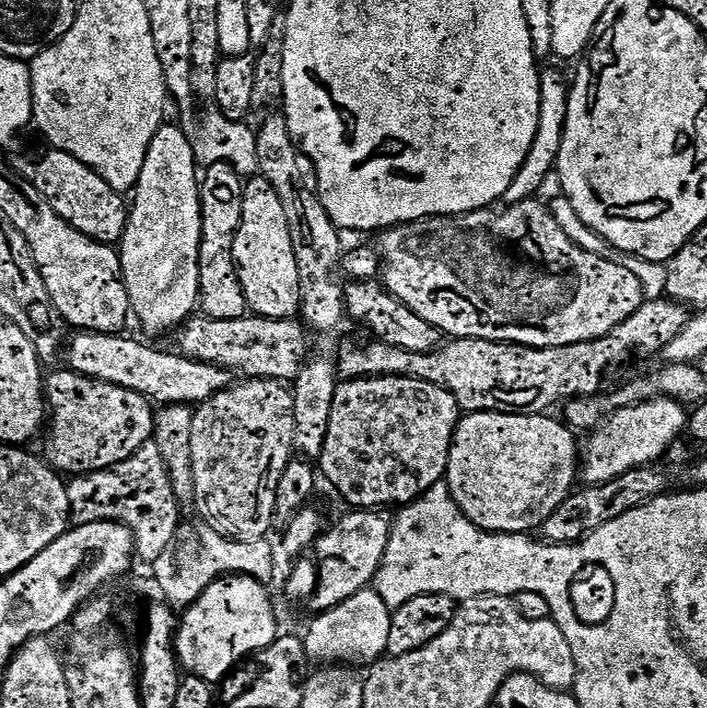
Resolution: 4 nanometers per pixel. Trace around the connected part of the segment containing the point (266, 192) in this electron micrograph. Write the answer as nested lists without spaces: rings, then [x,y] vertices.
[[[252,178],[244,184],[242,218],[234,238],[232,259],[236,261],[236,273],[244,291],[249,309],[257,316],[275,320],[291,320],[300,311],[298,265],[295,262],[294,246],[288,229],[286,211],[273,184],[263,178]]]

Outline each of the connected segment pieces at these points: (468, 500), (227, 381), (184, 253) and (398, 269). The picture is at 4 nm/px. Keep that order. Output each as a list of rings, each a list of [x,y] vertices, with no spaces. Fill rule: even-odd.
[[[474,412],[456,425],[446,483],[452,501],[475,528],[493,534],[535,533],[562,506],[564,499],[572,495],[578,484],[577,433],[557,417],[556,420],[552,414],[514,416],[510,412]]]
[[[80,332],[66,348],[67,367],[77,374],[98,379],[104,383],[136,391],[149,401],[160,406],[186,404],[199,406],[216,392],[222,392],[233,383],[233,373],[213,364],[188,360],[172,352],[155,352],[148,344],[127,340],[124,334],[103,334],[101,332]]]
[[[165,123],[154,134],[142,174],[134,189],[136,205],[127,213],[124,234],[118,241],[120,265],[124,285],[128,291],[128,306],[137,320],[152,336],[163,332],[175,333],[197,311],[200,302],[200,239],[202,218],[200,217],[200,180],[196,155],[192,142],[183,127]]]
[[[528,199],[518,202],[516,205],[505,207],[501,211],[503,217],[500,223],[496,224],[496,234],[474,234],[476,228],[472,228],[472,232],[464,232],[464,228],[456,228],[456,224],[440,224],[440,216],[432,216],[431,218],[421,222],[402,222],[395,228],[389,228],[379,237],[380,246],[378,252],[383,257],[382,264],[382,283],[394,298],[401,300],[410,310],[414,310],[414,314],[418,314],[418,318],[422,318],[422,322],[430,322],[430,326],[434,326],[441,334],[448,338],[458,340],[484,340],[484,330],[482,330],[482,320],[478,316],[478,312],[472,306],[482,306],[482,310],[486,310],[486,304],[492,308],[512,308],[512,314],[516,314],[516,318],[522,318],[524,312],[524,330],[516,330],[516,328],[508,328],[502,330],[502,344],[521,344],[527,348],[557,348],[558,346],[574,346],[578,342],[591,342],[602,338],[606,334],[610,334],[610,330],[614,330],[614,326],[618,326],[622,322],[626,322],[626,318],[630,318],[630,314],[634,314],[634,310],[641,308],[645,302],[643,287],[640,285],[640,278],[624,268],[623,263],[612,261],[612,258],[596,256],[585,249],[580,248],[574,241],[563,233],[560,236],[554,230],[546,228],[554,228],[553,216],[546,216],[537,211],[537,202],[535,199]],[[518,228],[528,230],[536,230],[534,238],[538,238],[538,242],[542,242],[544,246],[544,254],[548,260],[562,260],[562,256],[584,256],[584,264],[546,264],[546,280],[538,282],[524,282],[524,284],[516,284],[512,280],[510,288],[506,284],[506,278],[510,276],[496,276],[496,274],[508,274],[504,270],[498,268],[500,262],[500,254],[496,254],[498,250],[498,242],[496,238],[500,238],[500,234],[514,238],[514,234],[518,234]],[[454,298],[464,298],[470,300],[470,304],[464,304],[460,300]],[[506,298],[520,298],[520,302],[510,302]]]

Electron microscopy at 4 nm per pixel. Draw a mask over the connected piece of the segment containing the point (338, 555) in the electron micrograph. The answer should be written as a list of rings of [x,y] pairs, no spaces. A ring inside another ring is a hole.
[[[348,510],[345,516],[332,529],[321,531],[314,545],[315,563],[318,565],[320,590],[320,613],[326,612],[324,604],[332,607],[346,602],[354,594],[365,591],[373,583],[377,569],[385,554],[389,534],[392,532],[393,521],[388,520],[389,513],[384,510]]]

